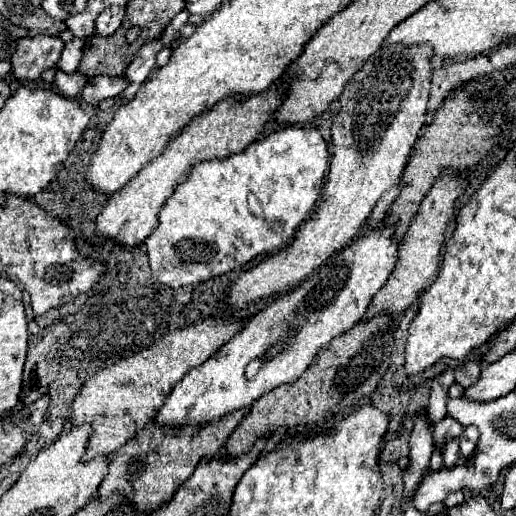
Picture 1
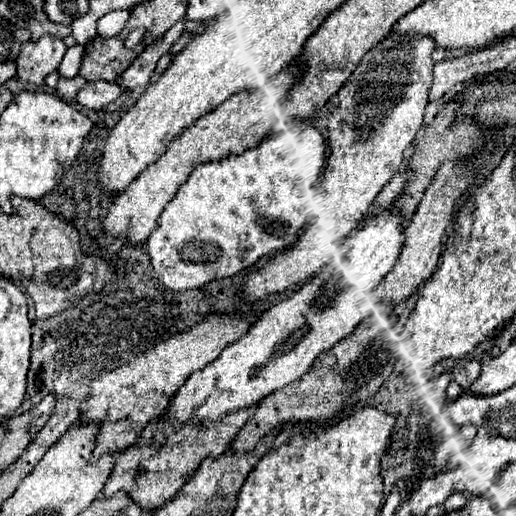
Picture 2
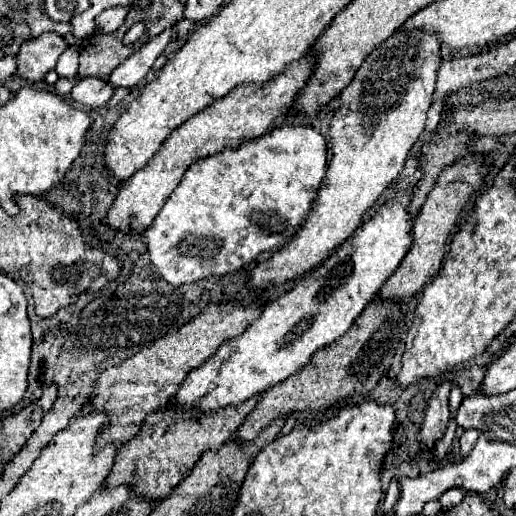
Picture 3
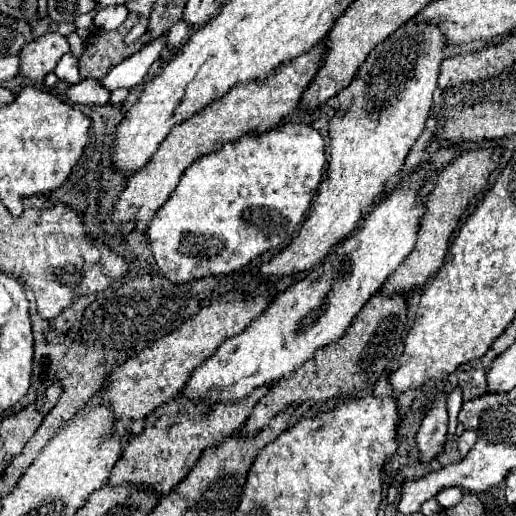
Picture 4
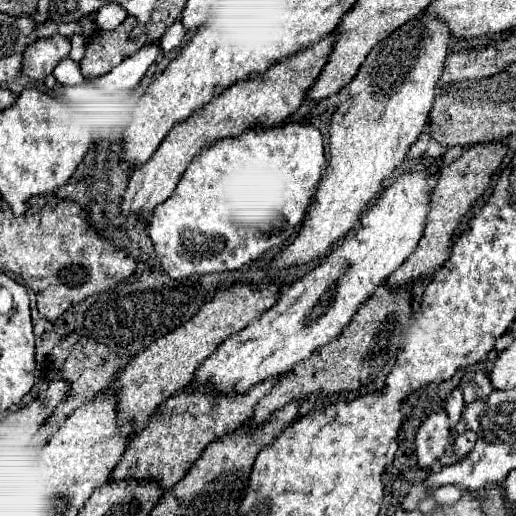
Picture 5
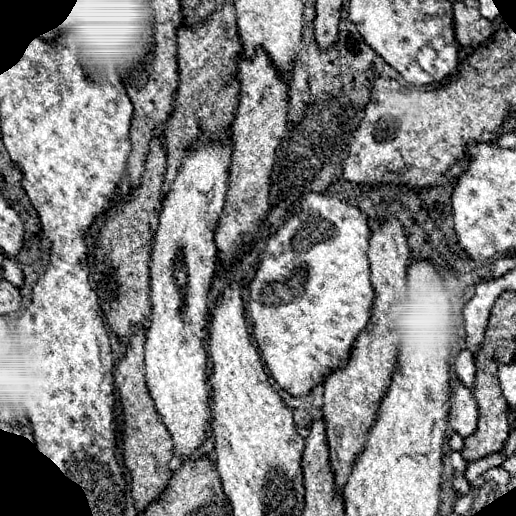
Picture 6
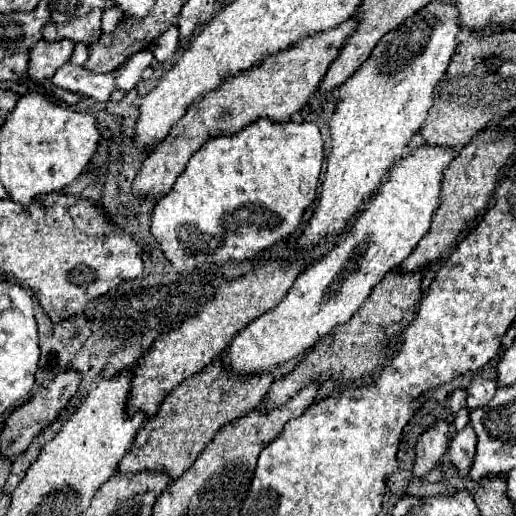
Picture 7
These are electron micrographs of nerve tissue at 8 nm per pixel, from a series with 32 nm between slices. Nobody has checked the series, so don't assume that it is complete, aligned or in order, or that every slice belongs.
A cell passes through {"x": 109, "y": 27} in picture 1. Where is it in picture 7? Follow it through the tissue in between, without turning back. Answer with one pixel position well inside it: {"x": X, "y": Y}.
{"x": 112, "y": 16}

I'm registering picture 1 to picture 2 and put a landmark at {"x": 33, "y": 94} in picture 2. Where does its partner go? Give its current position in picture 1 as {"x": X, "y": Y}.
{"x": 31, "y": 91}

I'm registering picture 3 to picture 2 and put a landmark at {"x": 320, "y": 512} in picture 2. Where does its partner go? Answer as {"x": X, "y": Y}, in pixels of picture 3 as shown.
{"x": 318, "y": 509}

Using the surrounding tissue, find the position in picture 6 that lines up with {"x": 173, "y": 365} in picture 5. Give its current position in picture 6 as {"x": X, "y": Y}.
{"x": 255, "y": 121}

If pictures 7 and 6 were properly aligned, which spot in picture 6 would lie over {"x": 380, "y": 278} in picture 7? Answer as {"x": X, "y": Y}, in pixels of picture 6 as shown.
{"x": 151, "y": 321}

